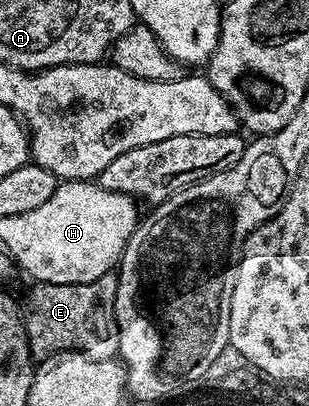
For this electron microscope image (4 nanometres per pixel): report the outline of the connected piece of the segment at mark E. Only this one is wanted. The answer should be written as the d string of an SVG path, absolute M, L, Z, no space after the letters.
M108 273L92 283L37 283L22 308L28 349L37 361L55 352L83 352L91 360L111 360L120 350L120 327L116 325L117 275Z

